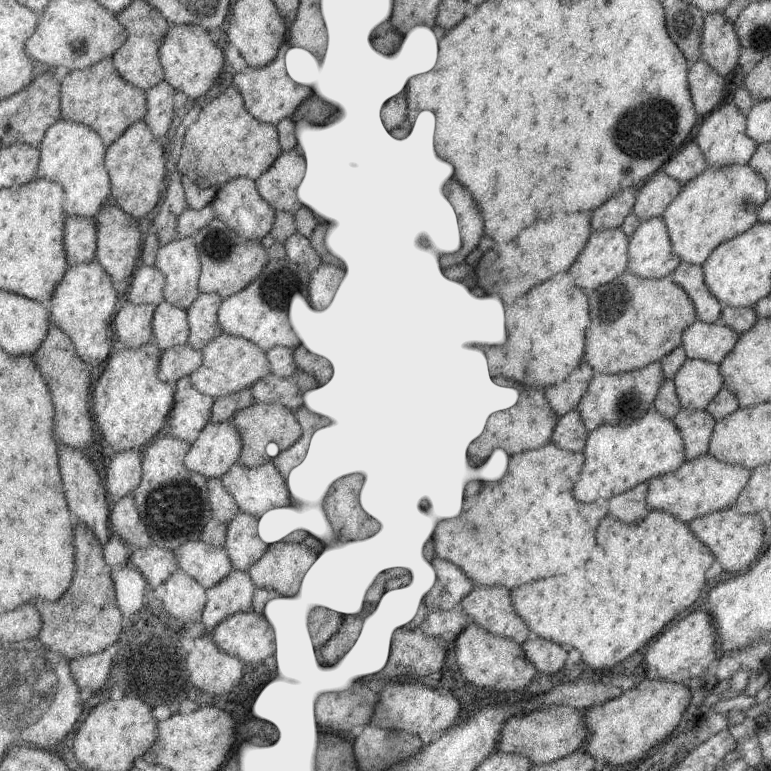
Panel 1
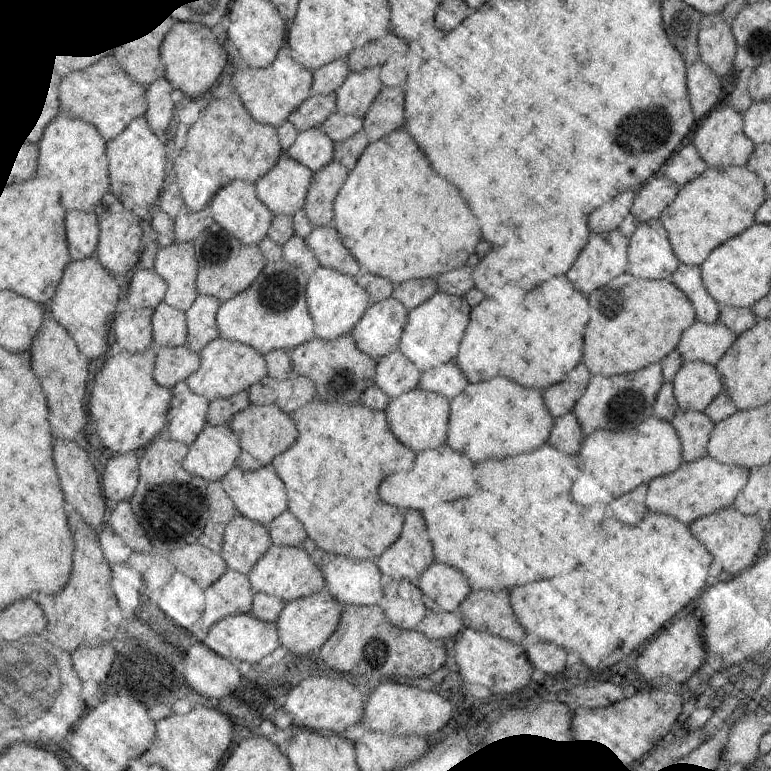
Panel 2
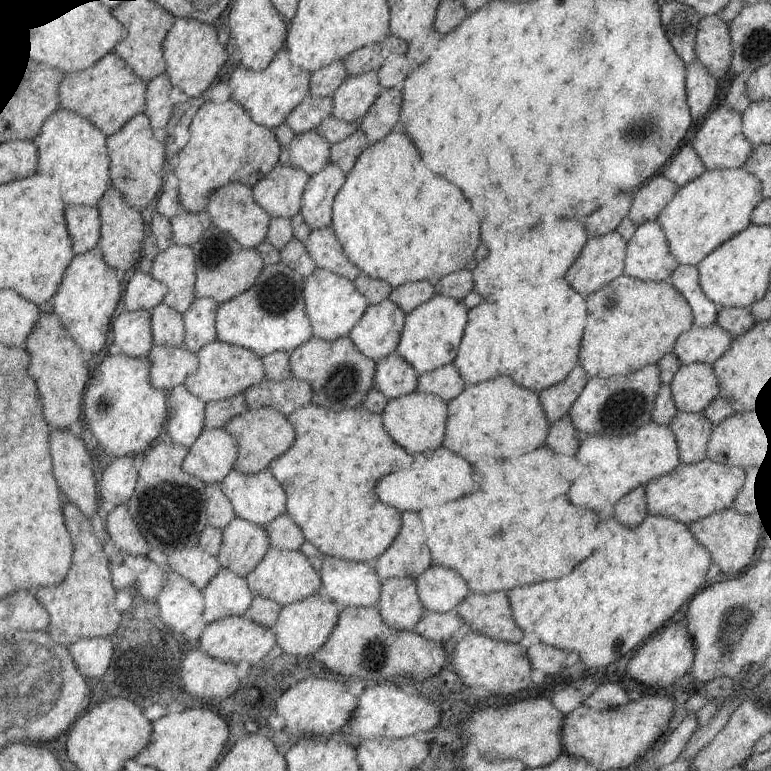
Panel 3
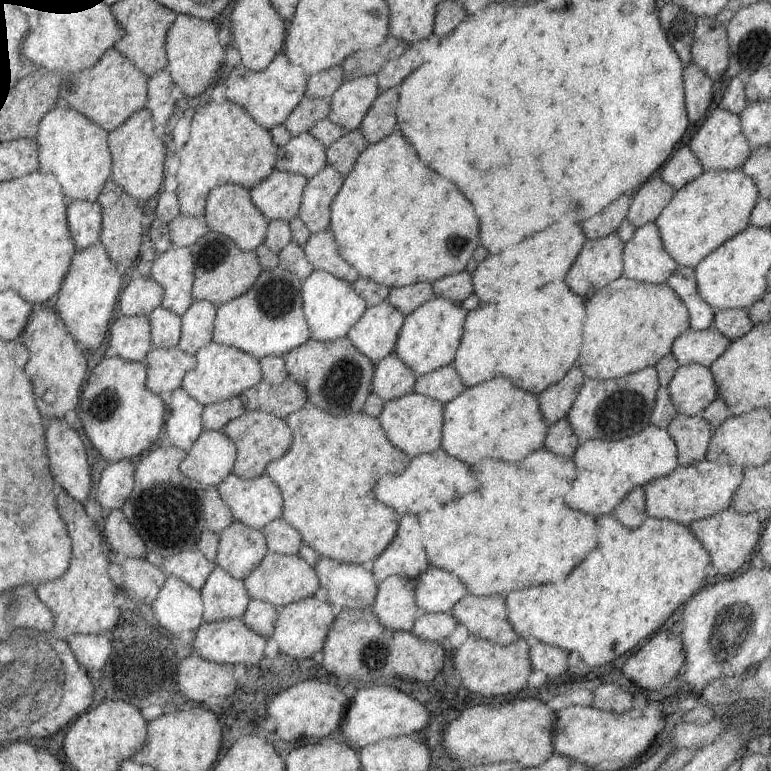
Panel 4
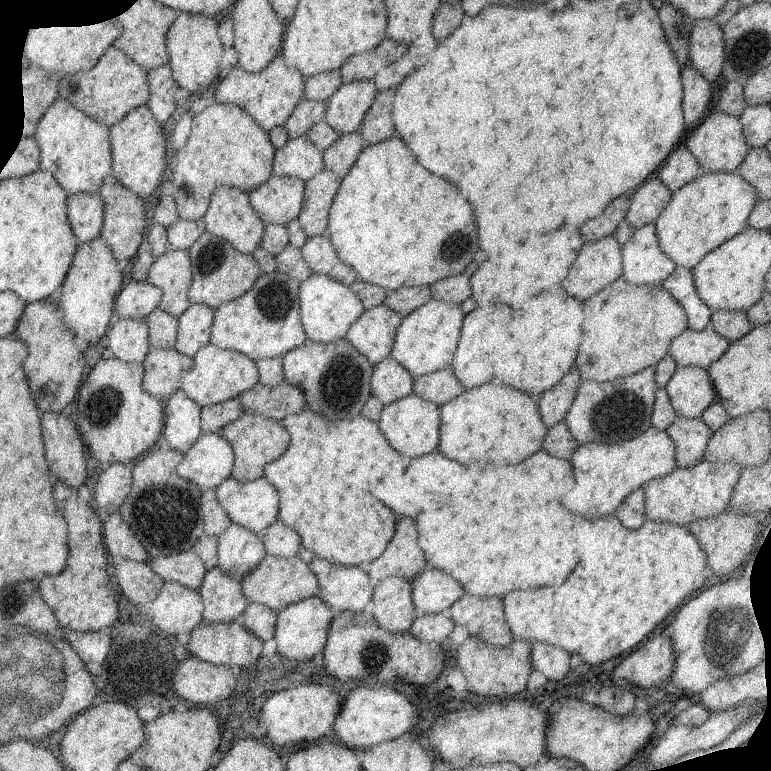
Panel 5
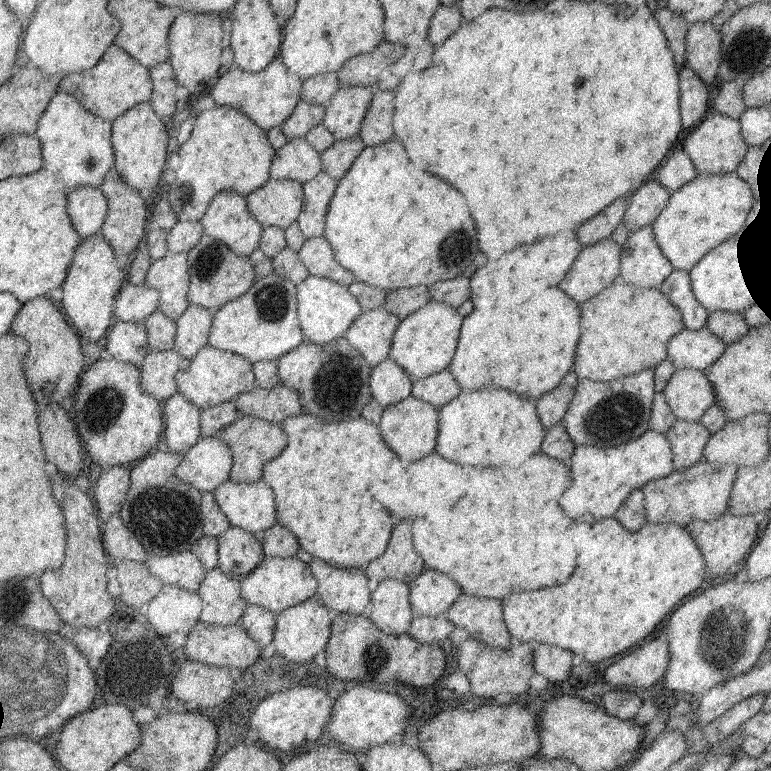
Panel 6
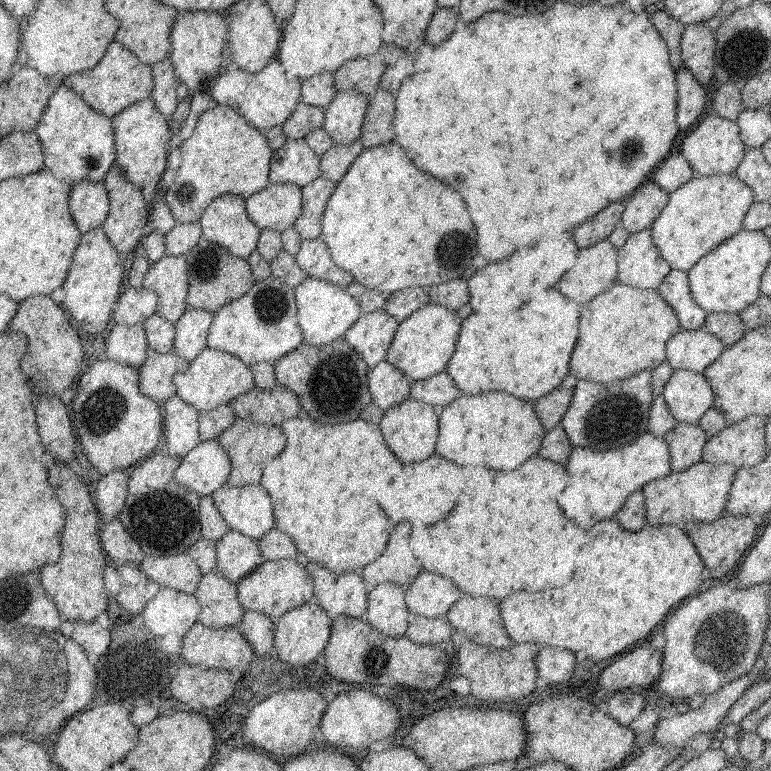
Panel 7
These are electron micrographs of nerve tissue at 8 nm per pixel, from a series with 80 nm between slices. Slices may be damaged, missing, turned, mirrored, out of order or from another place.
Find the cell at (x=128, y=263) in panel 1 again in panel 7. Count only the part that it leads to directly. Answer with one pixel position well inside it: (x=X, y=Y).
(x=126, y=223)

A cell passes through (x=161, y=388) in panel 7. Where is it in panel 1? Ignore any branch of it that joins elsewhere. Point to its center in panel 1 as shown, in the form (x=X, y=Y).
(x=177, y=363)

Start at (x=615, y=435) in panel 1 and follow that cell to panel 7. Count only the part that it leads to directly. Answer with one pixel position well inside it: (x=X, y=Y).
(x=600, y=484)

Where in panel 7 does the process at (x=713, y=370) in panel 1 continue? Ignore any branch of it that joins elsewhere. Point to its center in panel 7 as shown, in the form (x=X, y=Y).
(x=688, y=395)

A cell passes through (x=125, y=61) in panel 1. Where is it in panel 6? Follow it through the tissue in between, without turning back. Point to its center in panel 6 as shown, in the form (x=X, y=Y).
(x=146, y=23)

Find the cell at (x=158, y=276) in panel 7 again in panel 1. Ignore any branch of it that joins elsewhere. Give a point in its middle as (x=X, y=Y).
(x=179, y=261)

